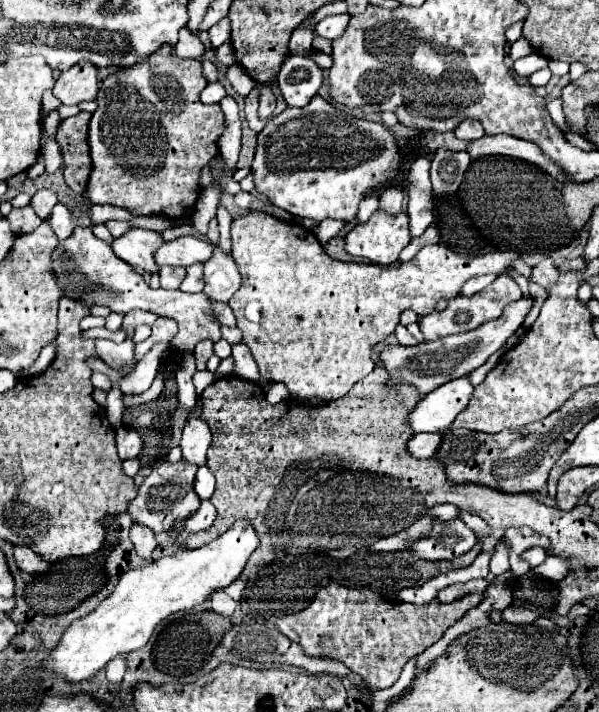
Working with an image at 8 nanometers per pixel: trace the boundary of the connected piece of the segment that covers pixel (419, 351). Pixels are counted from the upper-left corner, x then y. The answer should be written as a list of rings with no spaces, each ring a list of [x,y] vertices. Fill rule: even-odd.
[[[524,296],[518,302],[512,302],[510,306],[506,306],[504,314],[498,320],[486,322],[476,330],[448,336],[448,338],[438,338],[434,342],[422,342],[412,348],[398,346],[398,344],[384,346],[380,352],[380,362],[382,362],[382,368],[390,376],[390,386],[400,386],[400,382],[408,382],[422,396],[426,396],[432,390],[436,390],[438,386],[442,386],[454,378],[466,376],[468,372],[480,368],[496,350],[500,350],[506,344],[506,340],[516,332],[516,328],[522,326],[524,316],[528,314],[530,306],[532,306],[530,296]]]

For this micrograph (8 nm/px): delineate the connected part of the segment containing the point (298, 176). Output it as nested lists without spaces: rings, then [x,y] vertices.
[[[314,96],[302,108],[288,106],[282,114],[270,118],[266,128],[258,132],[252,172],[256,190],[292,216],[312,218],[316,224],[326,218],[352,222],[364,194],[370,188],[382,186],[392,180],[398,174],[400,160],[402,156],[398,152],[396,140],[390,132],[384,130],[382,124],[352,118],[344,112],[338,112],[322,96]]]

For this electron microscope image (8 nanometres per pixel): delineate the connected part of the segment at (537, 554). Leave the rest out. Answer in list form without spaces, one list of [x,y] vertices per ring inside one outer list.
[[[532,546],[532,550],[528,550],[526,554],[522,554],[522,558],[526,558],[526,562],[528,562],[532,568],[536,568],[538,564],[544,562],[546,552],[544,552],[540,546]]]

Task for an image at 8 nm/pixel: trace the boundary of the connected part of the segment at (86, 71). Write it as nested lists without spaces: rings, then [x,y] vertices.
[[[78,62],[70,70],[60,74],[52,92],[62,104],[72,106],[86,100],[94,100],[98,88],[100,86],[96,76],[96,66],[90,62]]]

